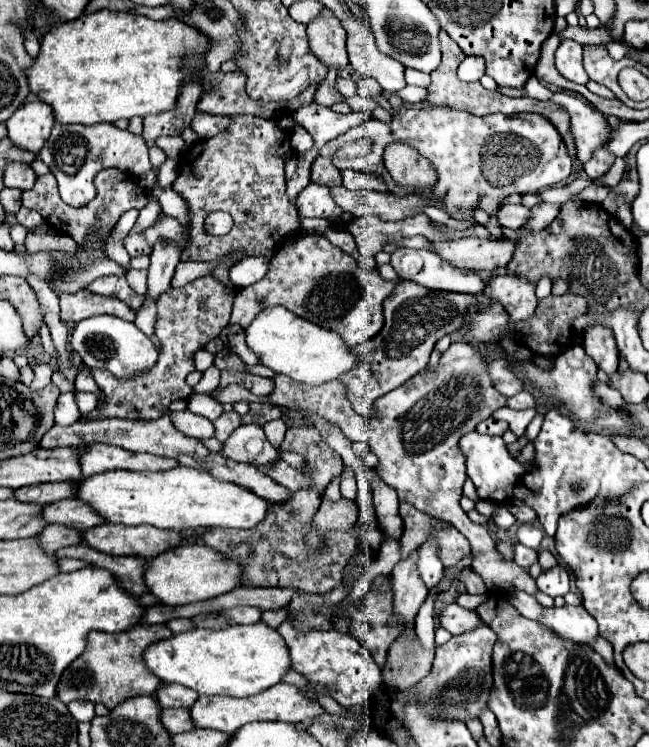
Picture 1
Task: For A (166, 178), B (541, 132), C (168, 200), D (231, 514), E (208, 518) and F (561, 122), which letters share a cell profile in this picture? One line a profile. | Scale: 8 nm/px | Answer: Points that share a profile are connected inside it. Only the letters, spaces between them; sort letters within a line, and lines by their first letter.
A
B
C
D E
F

